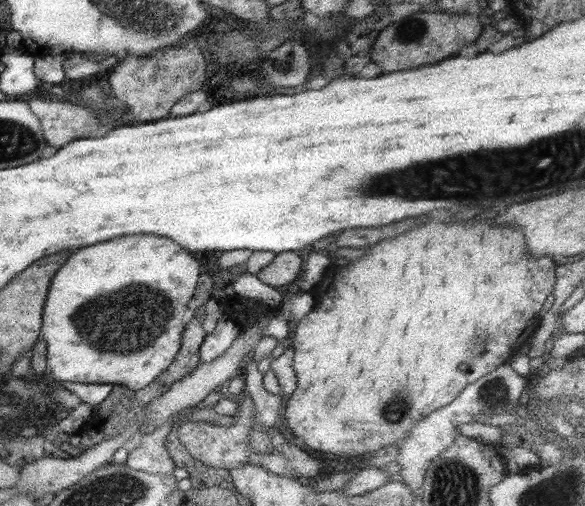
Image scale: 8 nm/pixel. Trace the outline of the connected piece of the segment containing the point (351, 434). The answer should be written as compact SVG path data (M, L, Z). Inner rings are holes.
M448 219L446 223L440 223L440 225L430 221L414 231L408 231L400 237L388 239L386 243L378 243L368 249L368 254L358 260L349 261L346 266L336 263L338 256L335 254L329 253L329 258L330 265L326 269L324 279L310 289L314 299L314 309L299 320L296 331L294 331L293 369L296 371L297 388L292 396L286 399L282 416L286 418L285 421L288 421L286 429L288 435L297 435L317 453L320 451L334 453L349 457L353 462L358 462L367 453L392 446L392 443L402 443L406 436L410 436L410 428L422 420L424 415L428 416L432 411L450 404L467 385L478 381L484 377L484 374L496 370L500 365L510 363L513 353L518 351L520 343L526 341L539 328L540 310L544 307L546 298L552 294L556 285L555 271L558 266L556 259L550 256L537 258L530 254L528 244L524 240L524 232L520 226L496 225L492 221L456 223L452 219Z

